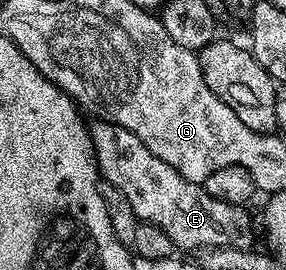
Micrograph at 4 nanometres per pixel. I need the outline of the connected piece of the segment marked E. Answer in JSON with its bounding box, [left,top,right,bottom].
[89,120,252,252]

